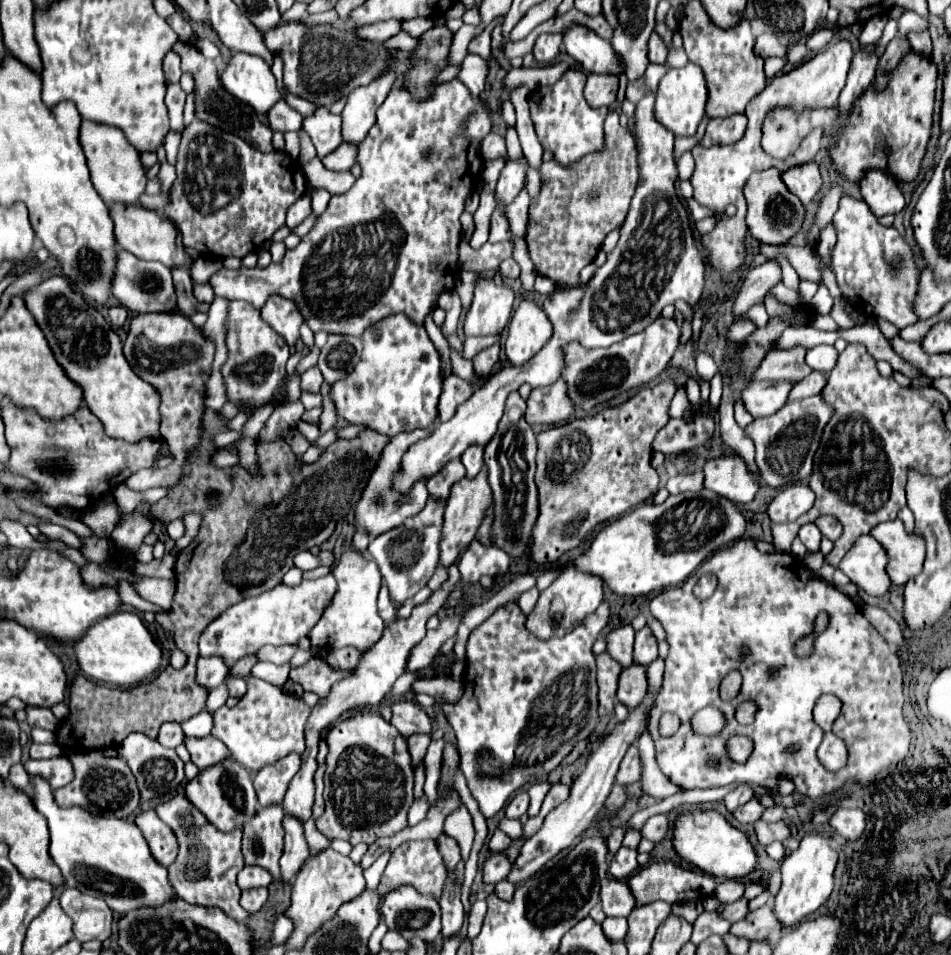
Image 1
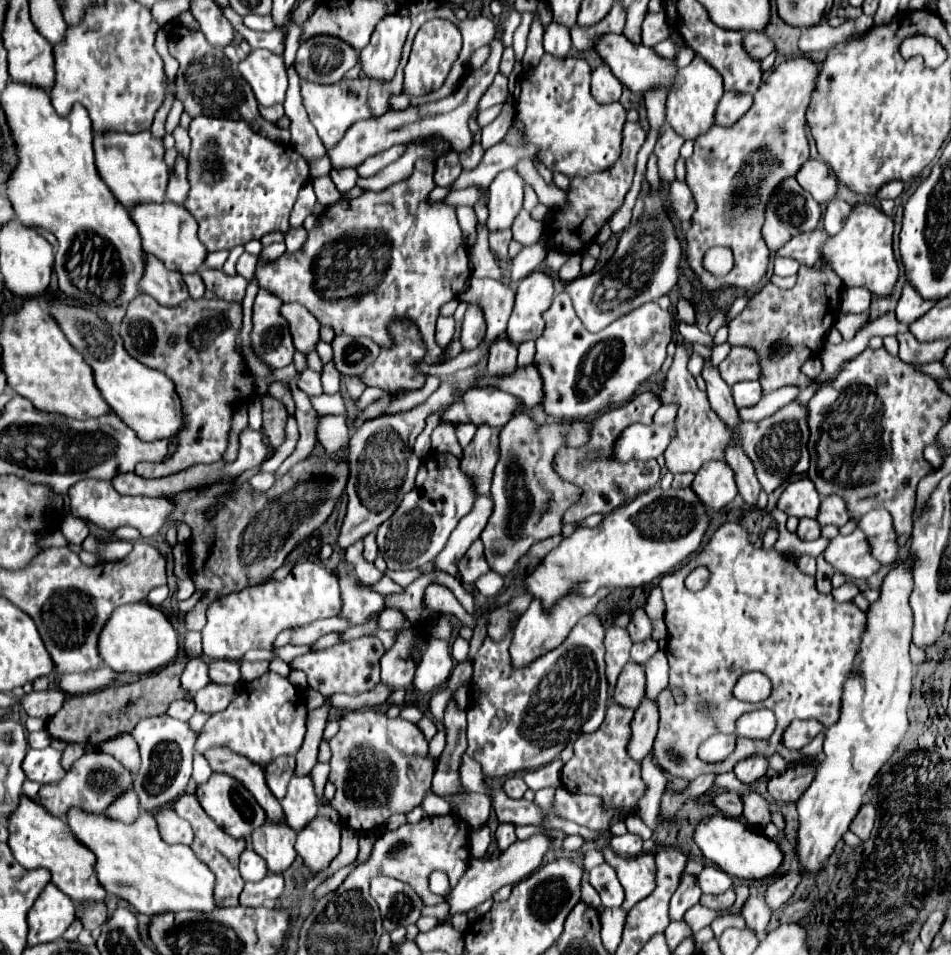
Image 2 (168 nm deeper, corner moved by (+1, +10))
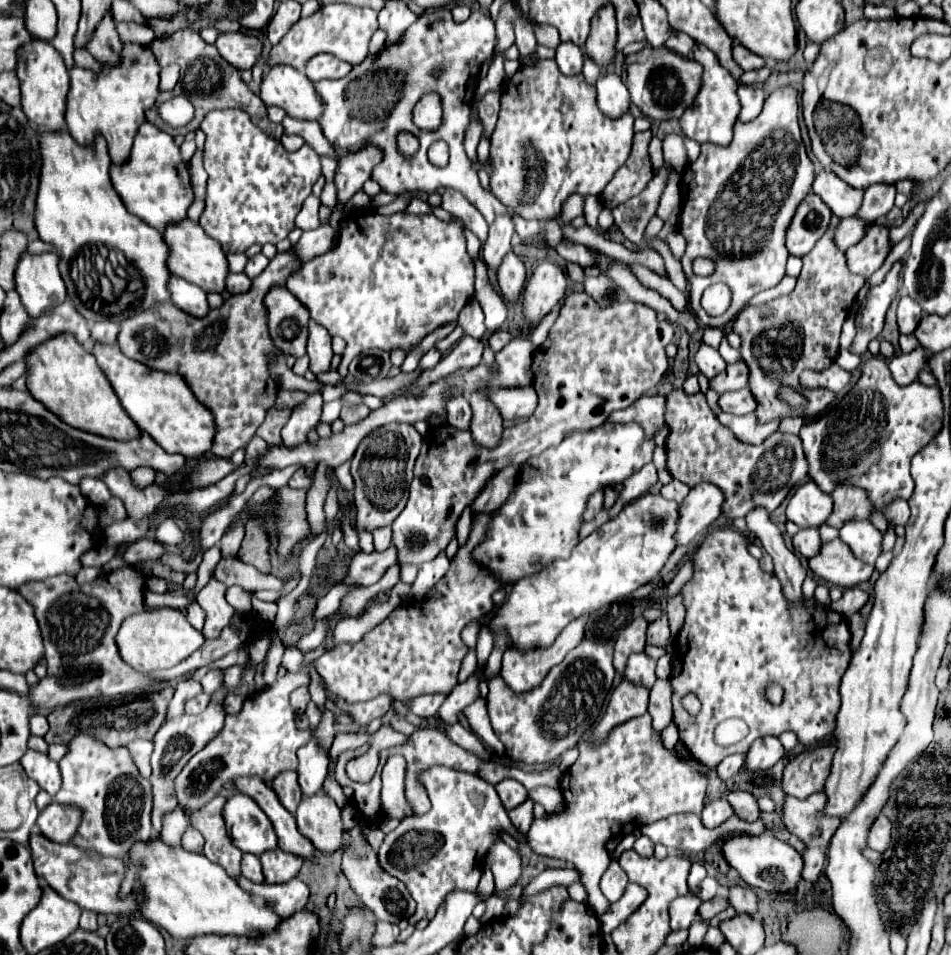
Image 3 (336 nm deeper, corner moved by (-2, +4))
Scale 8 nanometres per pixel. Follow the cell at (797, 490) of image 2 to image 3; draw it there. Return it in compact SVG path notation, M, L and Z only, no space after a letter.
M812 480L804 482L788 502L786 518L800 528L818 528L832 512L832 496L822 492Z

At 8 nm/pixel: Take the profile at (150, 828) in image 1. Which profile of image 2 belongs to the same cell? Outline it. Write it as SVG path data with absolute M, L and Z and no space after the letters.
M163 808L155 814L155 820L159 824L159 832L165 842L171 842L171 844L175 844L175 842L191 844L193 842L193 830L191 830L189 822L179 818L175 814L175 810Z

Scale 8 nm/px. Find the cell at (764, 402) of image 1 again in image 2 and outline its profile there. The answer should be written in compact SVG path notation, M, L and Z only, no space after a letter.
M737 382L731 390L733 390L733 400L735 400L737 408L755 406L761 398L759 382Z

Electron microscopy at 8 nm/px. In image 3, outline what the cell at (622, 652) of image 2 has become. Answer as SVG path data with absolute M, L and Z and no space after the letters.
M634 618L628 624L616 644L614 644L614 668L620 676L624 676L626 670L626 660L632 652L642 652L644 650L644 640L646 640L646 626L648 622L644 618Z

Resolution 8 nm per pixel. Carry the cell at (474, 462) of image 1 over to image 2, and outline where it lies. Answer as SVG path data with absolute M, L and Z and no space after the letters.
M467 422L467 424L455 424L455 434L459 438L459 444L467 446L467 442L471 442L475 430L477 430L477 426L471 424L471 422Z

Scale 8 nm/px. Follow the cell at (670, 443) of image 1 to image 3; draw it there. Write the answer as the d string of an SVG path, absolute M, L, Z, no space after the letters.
M602 424L590 432L570 434L560 446L548 448L540 456L530 458L518 476L518 486L508 502L494 514L488 540L474 550L480 566L492 570L506 582L516 582L538 572L554 558L570 556L578 544L578 528L588 496L598 488L622 484L642 466L652 462L654 440L650 440L638 424Z

